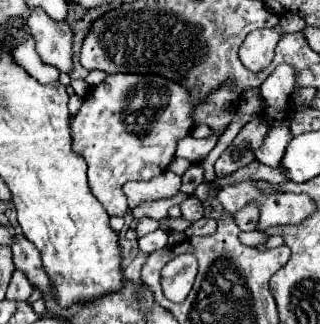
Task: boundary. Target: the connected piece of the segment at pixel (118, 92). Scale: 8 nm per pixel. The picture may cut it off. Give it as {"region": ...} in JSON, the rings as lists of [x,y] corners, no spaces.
{"region":[[[113,73],[95,87],[89,87],[87,95],[83,97],[81,109],[77,115],[69,117],[71,137],[73,137],[73,151],[81,155],[89,167],[89,189],[97,197],[97,201],[105,207],[109,215],[125,215],[127,213],[127,199],[123,193],[123,185],[127,181],[149,181],[161,173],[159,169],[167,169],[175,157],[177,143],[191,135],[195,129],[193,111],[197,107],[195,97],[189,89],[181,83],[171,83],[159,75],[137,75],[137,73]]]}

